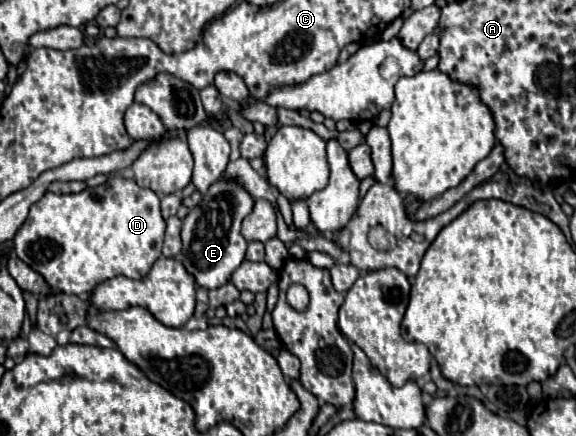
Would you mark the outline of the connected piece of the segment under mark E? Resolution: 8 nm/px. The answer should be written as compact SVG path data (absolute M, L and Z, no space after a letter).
M222 177L216 181L206 195L202 195L202 201L190 209L190 213L184 219L182 225L182 253L180 261L188 269L188 273L194 275L196 283L206 289L216 289L230 281L230 275L238 265L244 261L246 253L246 239L240 233L240 223L246 215L250 215L254 209L254 197L236 181Z

